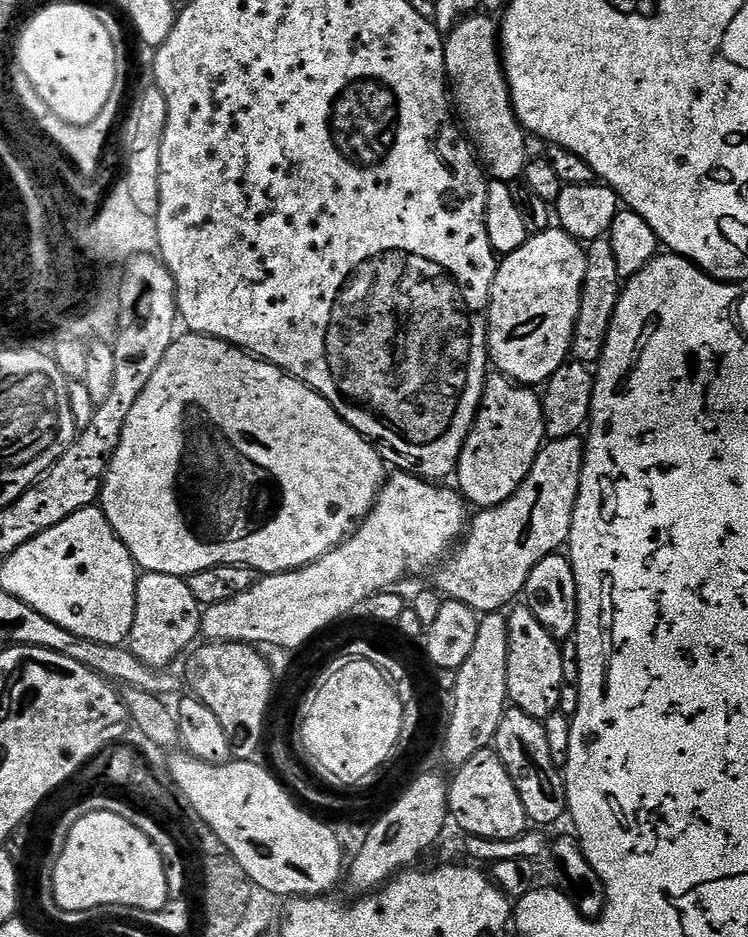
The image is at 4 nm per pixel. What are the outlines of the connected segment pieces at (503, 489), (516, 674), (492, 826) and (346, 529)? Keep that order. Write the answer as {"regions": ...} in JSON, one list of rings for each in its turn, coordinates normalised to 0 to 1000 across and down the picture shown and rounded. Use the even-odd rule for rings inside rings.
{"regions":[[[[667,399],[654,400],[647,409],[642,436],[607,505],[608,511],[615,511],[614,524],[627,539],[638,538],[635,541],[642,544],[662,542],[676,536],[709,506],[714,489],[719,489],[730,473],[727,433],[723,424],[711,418],[715,417],[710,413]]],[[[705,647],[689,649],[676,657],[680,668],[680,702],[676,708],[679,746],[683,755],[709,762],[709,766],[730,769],[749,758],[754,731],[751,687],[735,678],[725,664],[719,664],[719,660],[714,660]]],[[[656,797],[644,799],[644,801],[634,805],[634,807],[620,816],[611,819],[607,826],[610,826],[610,829],[603,829],[599,838],[599,864],[603,874],[606,876],[610,874],[611,882],[620,887],[620,890],[624,890],[626,892],[643,892],[644,894],[660,894],[662,896],[680,896],[682,894],[693,894],[699,888],[707,887],[709,876],[703,869],[703,864],[698,864],[698,852],[693,852],[693,843],[687,839],[687,835],[682,830],[682,826],[676,822],[676,818],[671,818],[671,809],[666,809],[666,805],[662,800]]],[[[246,356],[242,363],[241,360],[231,362],[211,395],[206,395],[195,416],[190,416],[184,429],[179,429],[179,435],[166,451],[158,480],[144,494],[131,538],[138,542],[156,574],[166,580],[168,587],[174,587],[183,607],[193,610],[250,617],[293,602],[328,602],[344,613],[368,613],[408,606],[465,575],[503,539],[503,530],[513,520],[515,511],[516,496],[501,476],[484,463],[479,463],[473,455],[463,451],[449,441],[447,433],[441,433],[441,429],[436,429],[436,425],[430,425],[430,420],[421,418],[413,410],[394,406],[356,384],[311,371],[301,363]]]]}

